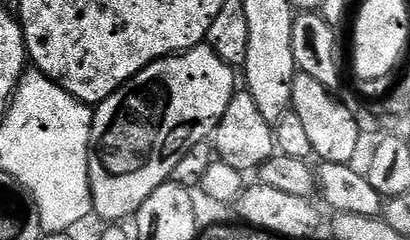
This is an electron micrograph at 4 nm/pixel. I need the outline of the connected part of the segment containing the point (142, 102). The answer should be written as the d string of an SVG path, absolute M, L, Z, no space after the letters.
M201 45L189 51L181 51L179 55L170 55L166 59L159 59L146 65L146 69L142 69L130 82L122 84L113 95L95 104L92 112L90 149L88 150L88 180L92 190L93 212L97 216L100 214L102 218L108 219L104 221L131 220L142 205L142 201L146 201L146 197L150 197L150 193L154 193L154 189L158 189L163 183L171 180L178 161L182 161L182 157L186 157L186 153L190 153L190 149L194 149L194 145L205 142L215 132L216 126L222 121L222 113L226 113L226 105L230 105L233 95L238 90L236 79L238 83L237 72L230 65L226 65L226 61L222 61L222 57L218 57L218 53L214 53L206 45Z

